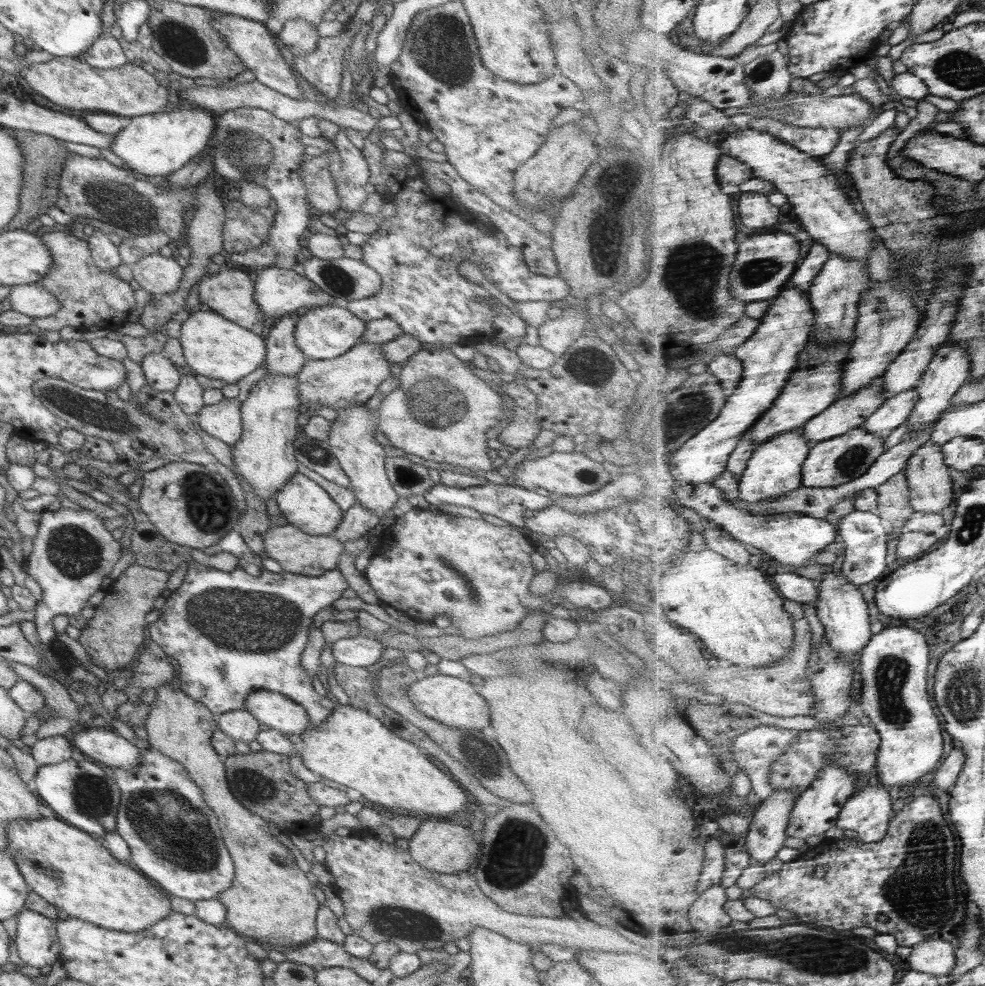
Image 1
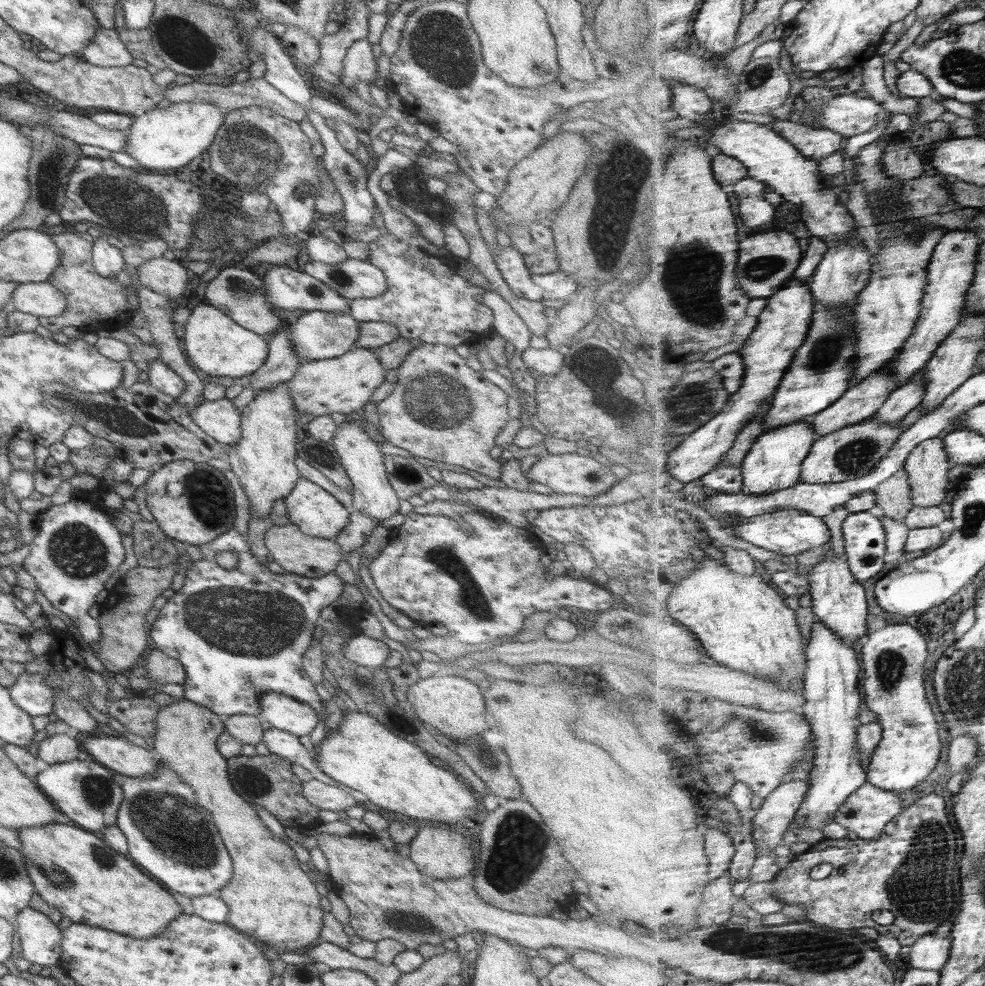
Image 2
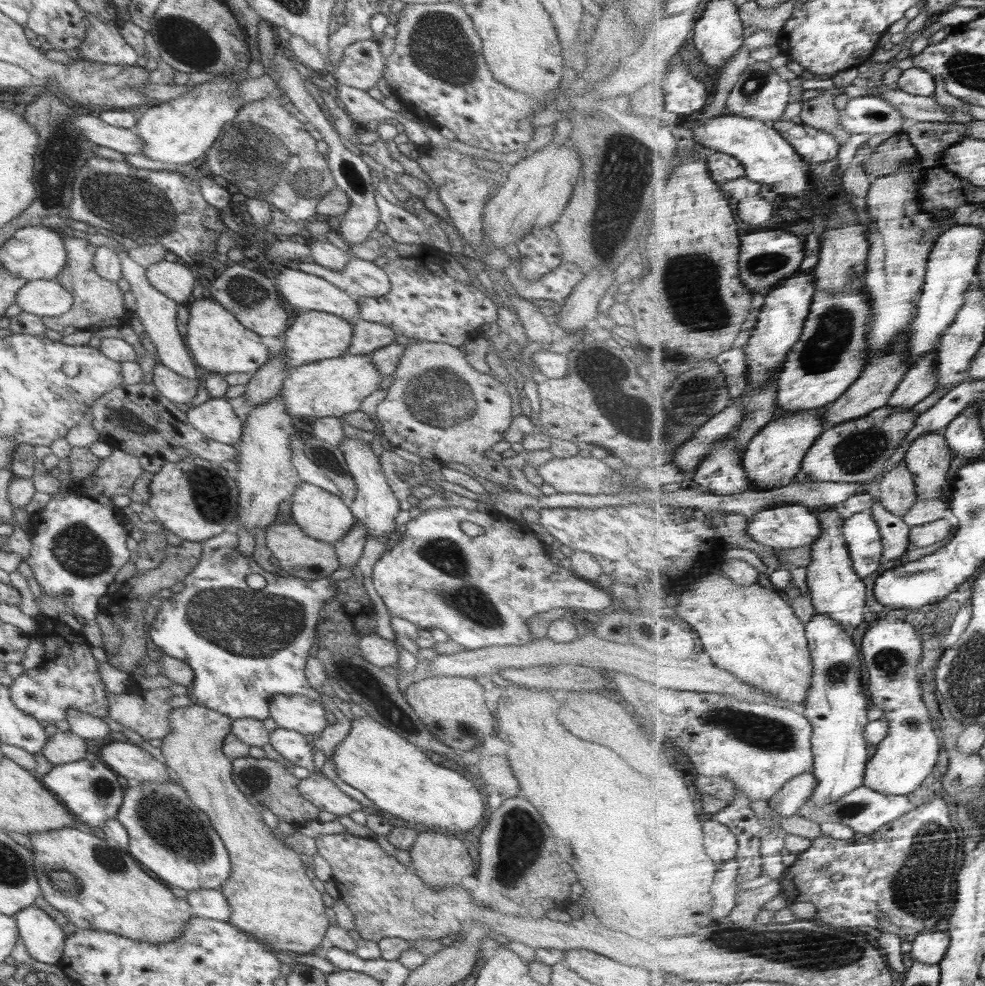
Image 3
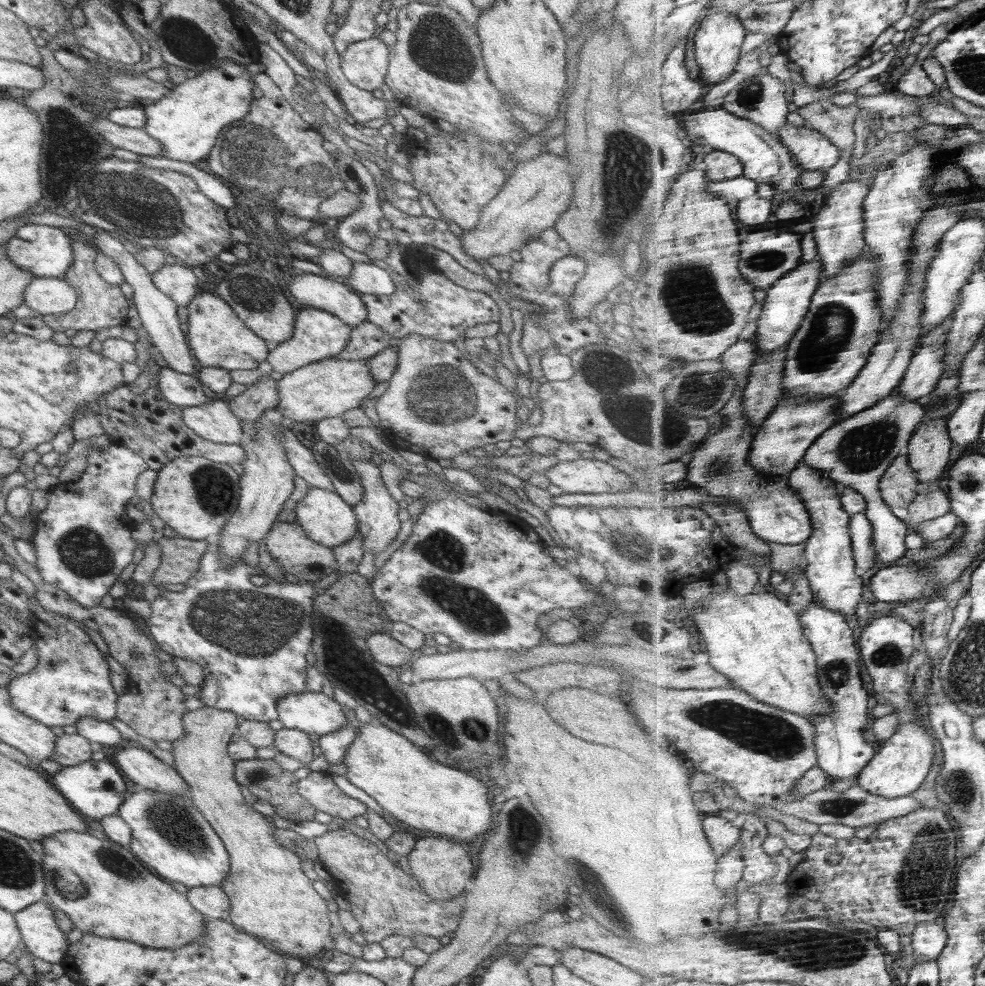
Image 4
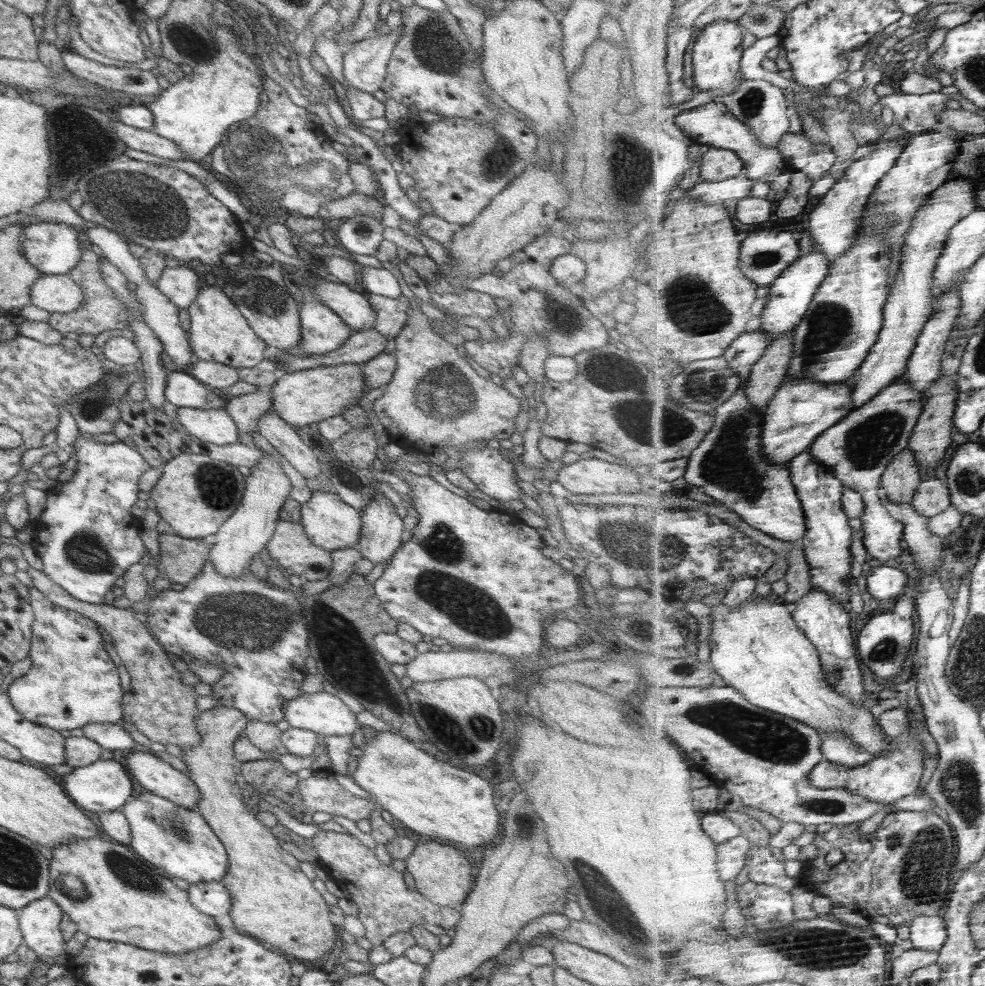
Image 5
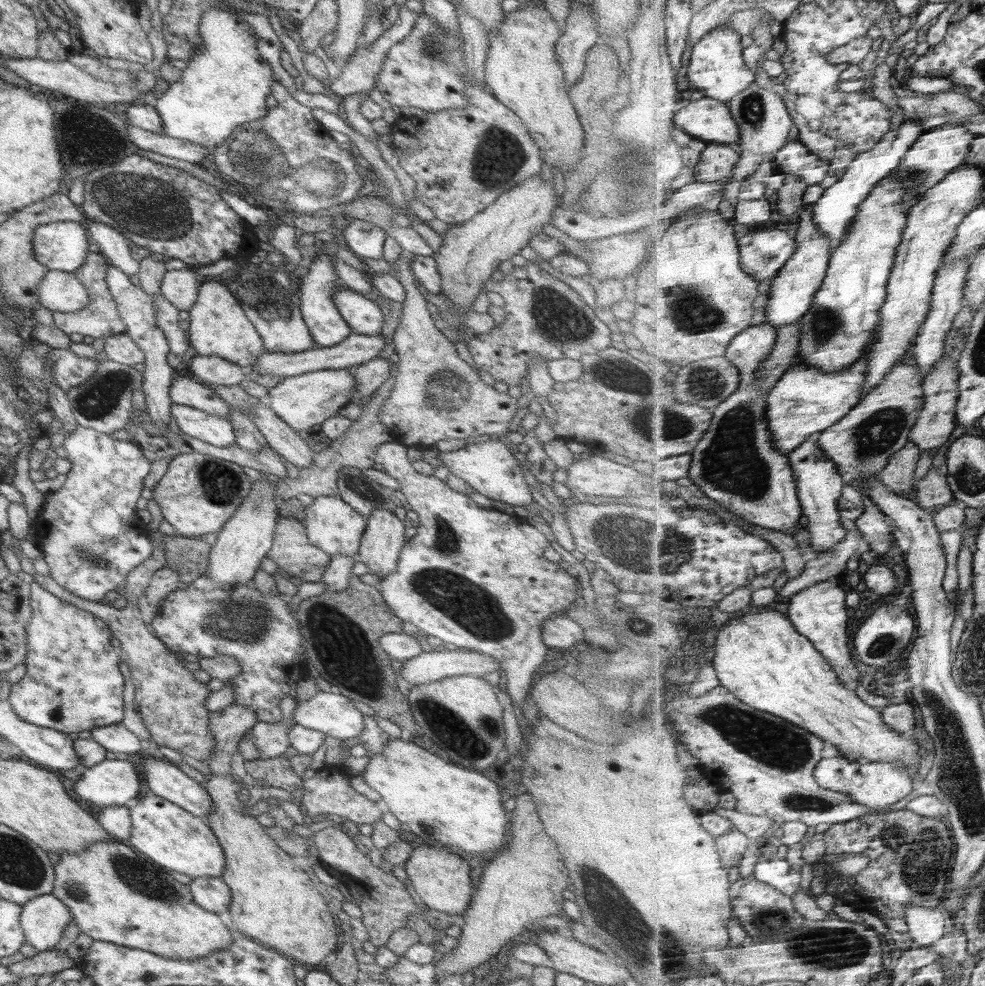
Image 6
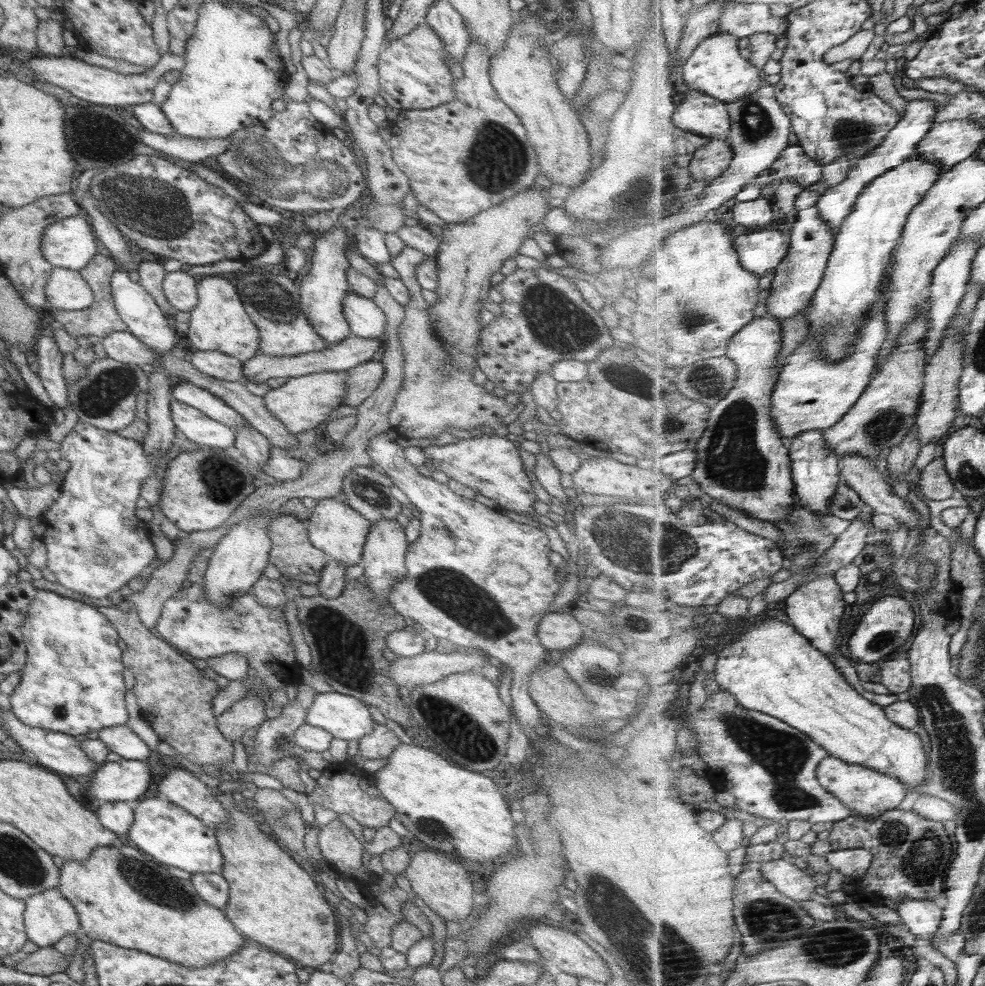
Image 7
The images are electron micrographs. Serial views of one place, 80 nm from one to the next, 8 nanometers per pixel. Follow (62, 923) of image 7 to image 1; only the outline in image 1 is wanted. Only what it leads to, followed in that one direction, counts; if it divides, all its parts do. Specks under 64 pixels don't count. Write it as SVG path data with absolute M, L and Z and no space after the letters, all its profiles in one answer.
M25 908L18 912L15 930L17 956L27 966L41 968L58 960L54 922Z

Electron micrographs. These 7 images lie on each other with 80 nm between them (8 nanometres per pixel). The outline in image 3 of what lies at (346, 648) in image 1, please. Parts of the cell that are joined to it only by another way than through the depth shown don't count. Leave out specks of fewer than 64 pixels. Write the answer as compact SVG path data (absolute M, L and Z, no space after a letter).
M376 634L361 637L357 641L357 650L363 660L379 668L393 666L397 663L397 656L399 656L393 641L384 640Z

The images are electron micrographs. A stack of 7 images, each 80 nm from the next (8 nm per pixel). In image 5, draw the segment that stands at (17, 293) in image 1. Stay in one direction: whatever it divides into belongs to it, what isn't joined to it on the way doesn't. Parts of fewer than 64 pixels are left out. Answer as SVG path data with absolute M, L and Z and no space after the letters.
M41 275L30 288L30 304L49 313L65 314L83 302L81 289L65 275Z

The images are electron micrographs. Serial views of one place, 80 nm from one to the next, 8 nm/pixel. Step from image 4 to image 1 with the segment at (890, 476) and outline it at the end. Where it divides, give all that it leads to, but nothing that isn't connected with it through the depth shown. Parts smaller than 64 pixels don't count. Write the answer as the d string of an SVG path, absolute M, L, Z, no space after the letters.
M897 473L891 480L878 486L876 491L879 495L878 515L891 524L891 538L897 538L903 534L905 524L916 511L912 505L906 474Z

